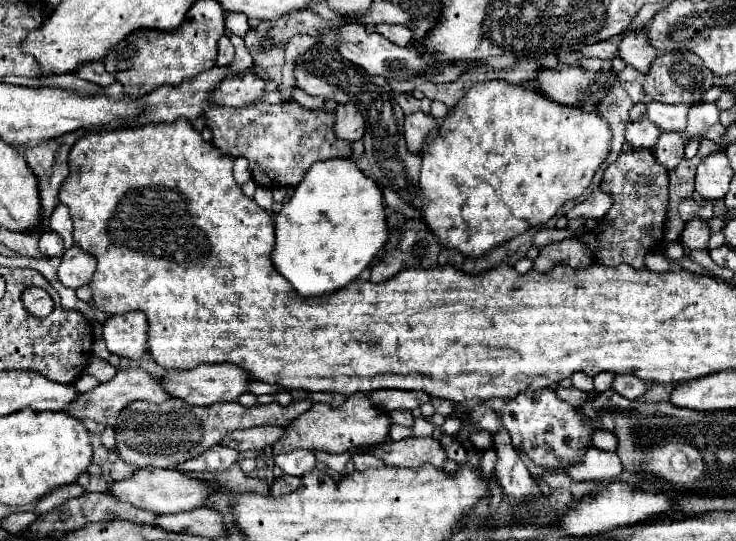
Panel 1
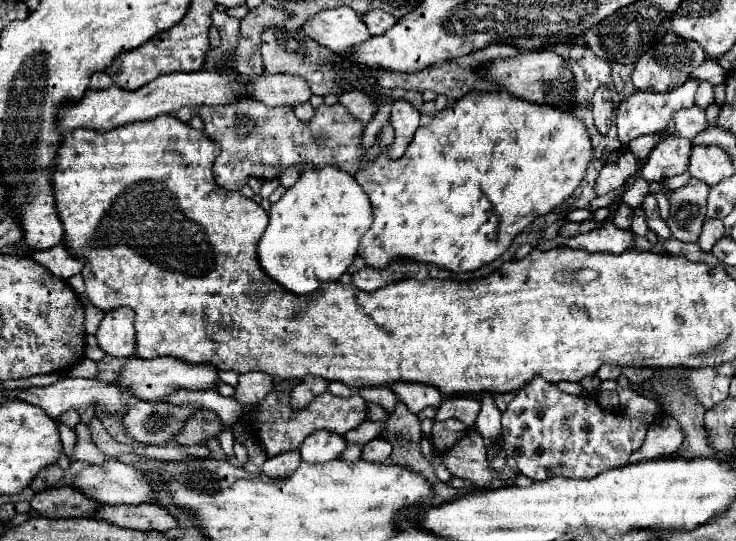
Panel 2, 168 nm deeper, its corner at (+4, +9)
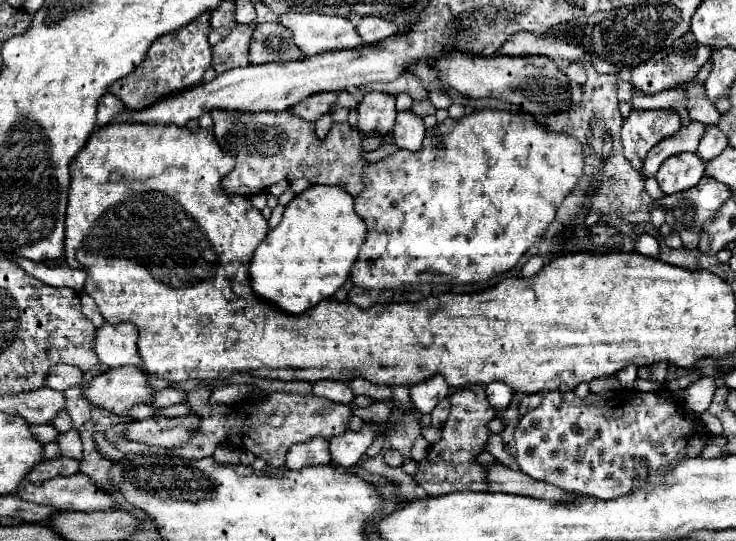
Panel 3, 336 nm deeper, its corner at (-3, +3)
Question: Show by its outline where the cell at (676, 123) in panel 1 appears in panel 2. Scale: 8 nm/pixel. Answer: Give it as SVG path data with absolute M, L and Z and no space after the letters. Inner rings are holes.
M697 106L673 112L673 124L675 124L677 134L683 136L683 138L689 138L689 140L695 134L699 134L699 132L703 132L707 128L705 112L701 108L697 108Z

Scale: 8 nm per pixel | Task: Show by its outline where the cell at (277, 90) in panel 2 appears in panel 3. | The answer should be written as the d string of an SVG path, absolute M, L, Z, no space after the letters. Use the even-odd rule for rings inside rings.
M320 92L320 94L312 94L310 98L298 102L296 106L290 108L292 114L308 120L308 122L316 122L318 118L322 118L324 114L328 114L332 110L332 106L336 104L338 94L336 92Z

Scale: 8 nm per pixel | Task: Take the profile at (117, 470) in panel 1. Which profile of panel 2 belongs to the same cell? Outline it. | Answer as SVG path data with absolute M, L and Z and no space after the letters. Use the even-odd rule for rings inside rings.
M79 424L75 428L77 432L77 448L75 448L75 454L73 454L73 460L85 460L89 464L95 464L95 466L101 466L105 464L109 458L89 440L89 428L87 424Z

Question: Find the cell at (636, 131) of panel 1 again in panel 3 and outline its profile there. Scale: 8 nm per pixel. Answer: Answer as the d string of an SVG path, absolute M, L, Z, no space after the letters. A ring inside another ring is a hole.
M632 110L622 126L624 154L634 170L642 170L646 154L670 134L680 130L680 116L672 110Z

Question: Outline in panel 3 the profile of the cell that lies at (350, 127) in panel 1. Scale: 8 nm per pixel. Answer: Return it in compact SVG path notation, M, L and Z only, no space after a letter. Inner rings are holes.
M370 92L358 106L360 132L390 132L396 118L396 98L384 92Z

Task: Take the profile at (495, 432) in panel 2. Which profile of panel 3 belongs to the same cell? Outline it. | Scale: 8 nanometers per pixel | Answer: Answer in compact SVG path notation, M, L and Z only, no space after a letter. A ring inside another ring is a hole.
M492 382L492 386L486 386L486 394L488 394L490 404L498 412L502 412L510 404L510 400L514 396L514 390L508 390L508 386L504 386L504 382Z

